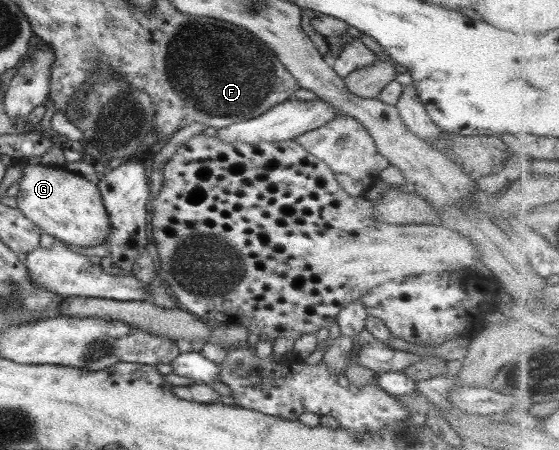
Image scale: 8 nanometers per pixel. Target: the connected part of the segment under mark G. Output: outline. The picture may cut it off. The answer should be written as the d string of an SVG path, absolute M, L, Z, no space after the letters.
M21 162L16 208L42 233L71 246L93 247L102 243L110 227L96 182L63 167Z

